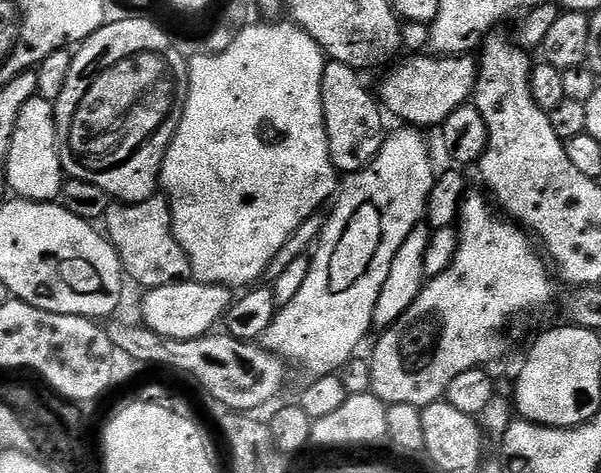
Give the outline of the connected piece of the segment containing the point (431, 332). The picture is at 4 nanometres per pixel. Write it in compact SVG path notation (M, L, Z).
M471 191L458 211L458 249L448 270L427 279L416 302L404 310L402 317L391 328L379 335L382 337L374 348L374 356L369 357L373 395L380 397L387 406L411 404L423 409L428 404L439 403L445 397L448 386L452 386L452 378L464 374L464 370L490 366L493 360L500 359L509 350L506 327L510 320L525 312L546 308L554 300L555 277L540 255L535 241L517 224L499 215L491 201L479 192Z

